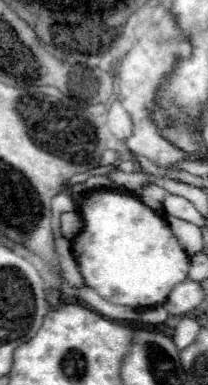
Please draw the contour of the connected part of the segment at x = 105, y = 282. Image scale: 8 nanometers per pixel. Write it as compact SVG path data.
M110 188L90 190L84 202L80 204L80 216L84 220L84 228L72 240L72 252L76 256L84 284L94 288L104 300L128 308L156 306L168 298L168 294L176 284L188 278L190 268L188 254L182 250L178 238L168 228L168 222L158 212L148 208L138 196Z

